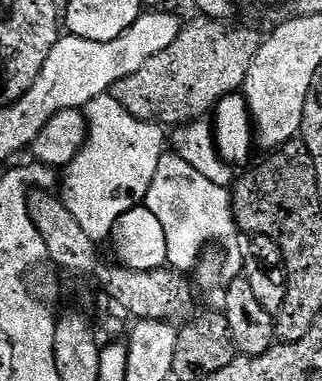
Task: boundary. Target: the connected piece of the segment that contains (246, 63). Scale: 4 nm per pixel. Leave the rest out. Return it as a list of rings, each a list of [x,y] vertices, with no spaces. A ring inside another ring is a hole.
[[[194,17],[191,23],[187,22],[183,26],[176,41],[172,41],[168,49],[156,53],[156,57],[148,57],[148,61],[144,61],[136,73],[116,81],[108,93],[120,101],[120,105],[124,105],[132,117],[145,123],[165,125],[170,129],[209,116],[225,95],[233,95],[245,88],[248,69],[252,69],[252,61],[256,61],[256,53],[263,41],[263,36],[257,35],[252,28],[233,27],[234,25],[233,22],[221,19]]]

